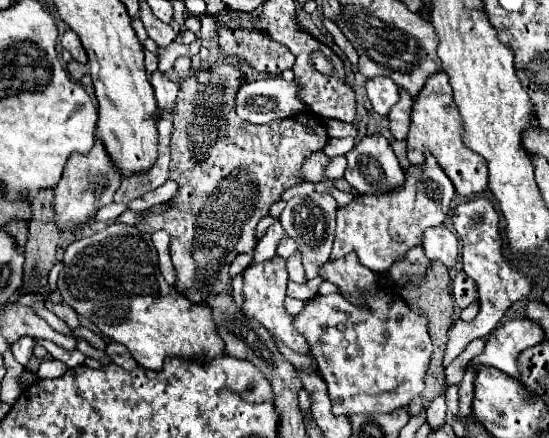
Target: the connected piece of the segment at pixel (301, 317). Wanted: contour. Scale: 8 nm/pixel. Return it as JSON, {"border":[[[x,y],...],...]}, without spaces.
{"border":[[[379,288],[379,296],[371,300],[371,308],[359,308],[345,300],[341,294],[313,296],[303,310],[293,316],[295,330],[307,340],[311,356],[317,360],[319,372],[327,384],[333,414],[381,414],[403,408],[411,398],[419,396],[425,388],[425,372],[433,354],[433,346],[427,332],[427,316],[415,312],[403,298],[387,294]]]}

